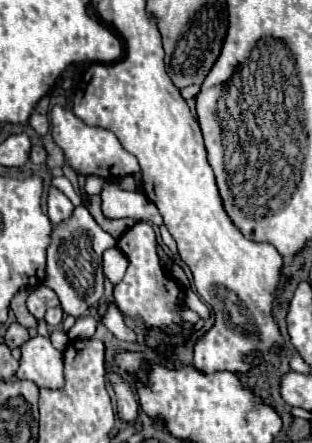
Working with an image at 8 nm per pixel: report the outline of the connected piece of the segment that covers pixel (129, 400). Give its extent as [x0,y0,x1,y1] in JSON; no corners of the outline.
[110,374,140,424]

